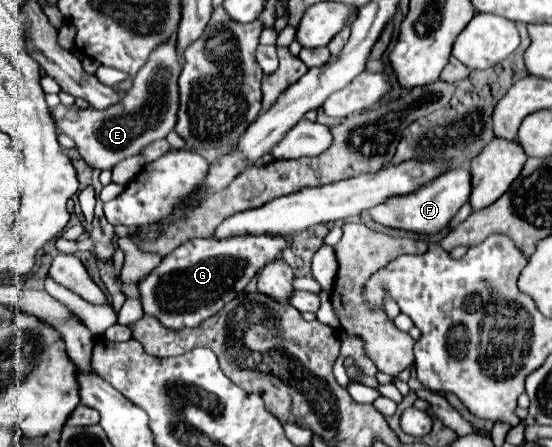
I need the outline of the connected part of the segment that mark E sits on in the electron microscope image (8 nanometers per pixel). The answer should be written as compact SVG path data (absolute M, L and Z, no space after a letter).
M176 36L154 48L148 62L132 78L132 88L126 92L120 104L106 108L104 112L96 108L78 108L58 104L52 110L52 118L60 134L70 136L76 142L80 156L98 170L112 170L120 160L138 154L144 146L154 140L166 138L176 126L178 102L178 76L182 72L182 56L176 48Z

